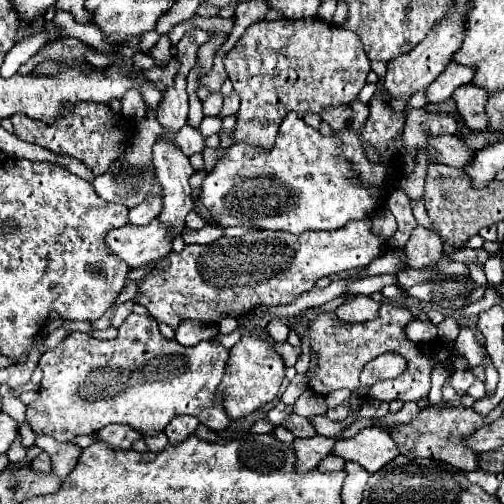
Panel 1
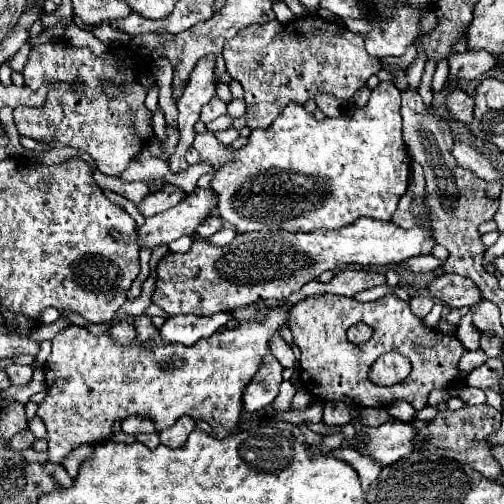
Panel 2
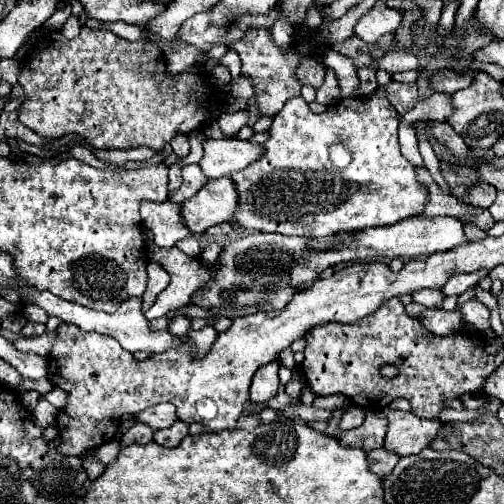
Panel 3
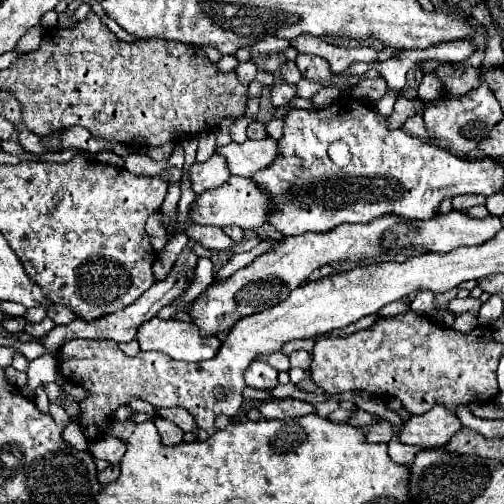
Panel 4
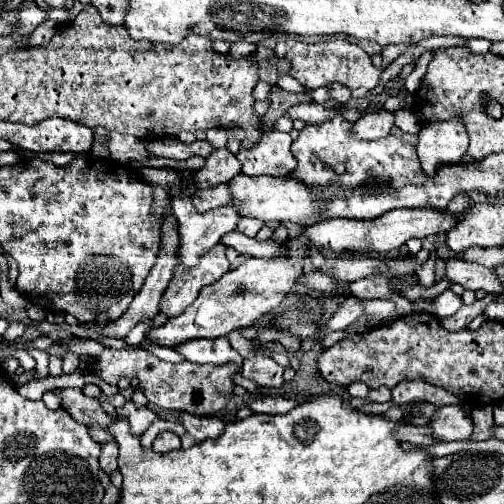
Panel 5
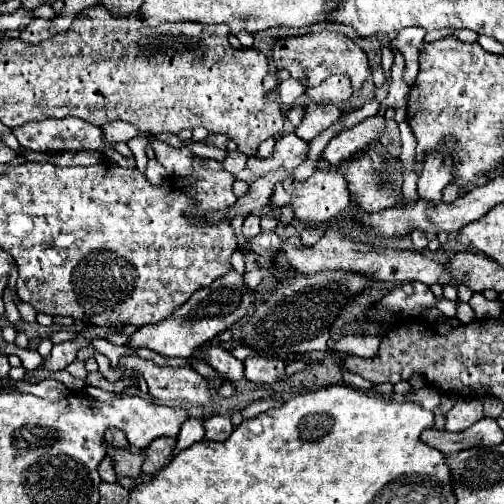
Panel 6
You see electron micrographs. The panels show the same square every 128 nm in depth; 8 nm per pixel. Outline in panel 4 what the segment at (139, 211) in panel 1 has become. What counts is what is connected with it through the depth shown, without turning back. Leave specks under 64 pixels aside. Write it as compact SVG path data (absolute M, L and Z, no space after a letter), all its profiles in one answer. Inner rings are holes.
M130 154L126 158L126 166L124 166L128 172L134 172L134 174L148 174L148 176L156 176L158 172L162 172L166 168L166 160L162 162L156 162L152 160L150 156L140 156L140 154ZM216 154L210 160L202 162L202 164L194 162L182 176L186 176L192 182L192 190L196 194L200 194L200 192L204 192L208 188L216 188L216 186L224 184L224 180L230 178L228 166Z

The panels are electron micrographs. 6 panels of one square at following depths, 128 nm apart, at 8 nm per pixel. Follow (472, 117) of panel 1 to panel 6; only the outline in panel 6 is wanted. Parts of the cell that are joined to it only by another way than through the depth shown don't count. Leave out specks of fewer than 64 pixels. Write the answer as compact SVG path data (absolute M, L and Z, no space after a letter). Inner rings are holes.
M378 114L378 116L366 118L364 122L348 128L348 130L342 130L328 142L322 158L332 166L342 164L350 156L354 156L358 150L376 142L384 134L384 122L386 122L384 116Z

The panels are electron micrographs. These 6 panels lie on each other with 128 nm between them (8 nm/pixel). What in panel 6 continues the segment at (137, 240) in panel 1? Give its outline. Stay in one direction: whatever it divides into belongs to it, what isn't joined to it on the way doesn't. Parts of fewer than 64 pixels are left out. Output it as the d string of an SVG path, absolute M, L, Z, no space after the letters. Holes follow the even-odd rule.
M316 170L308 180L298 182L294 180L294 176L286 176L282 182L278 182L272 190L270 196L270 206L272 208L284 208L284 206L292 206L294 208L294 218L298 218L300 222L306 224L320 224L320 222L328 222L332 220L336 214L340 214L342 210L346 210L350 204L350 192L346 188L346 180L340 172L320 172Z

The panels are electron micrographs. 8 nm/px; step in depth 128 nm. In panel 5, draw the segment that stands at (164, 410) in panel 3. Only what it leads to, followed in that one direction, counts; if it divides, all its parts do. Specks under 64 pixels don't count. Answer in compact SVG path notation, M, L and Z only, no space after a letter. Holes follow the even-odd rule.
M180 412L178 420L186 428L186 432L196 438L196 442L202 442L206 438L218 438L224 432L224 422L214 418L214 416L198 418L198 416L192 416L188 412Z

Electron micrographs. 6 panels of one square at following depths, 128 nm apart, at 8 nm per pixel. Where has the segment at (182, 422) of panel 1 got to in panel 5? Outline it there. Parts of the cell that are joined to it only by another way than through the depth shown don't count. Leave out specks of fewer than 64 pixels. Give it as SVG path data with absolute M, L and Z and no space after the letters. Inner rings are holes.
M166 430L166 432L160 432L158 438L154 440L154 446L152 446L156 452L170 452L170 450L178 450L180 448L180 438Z

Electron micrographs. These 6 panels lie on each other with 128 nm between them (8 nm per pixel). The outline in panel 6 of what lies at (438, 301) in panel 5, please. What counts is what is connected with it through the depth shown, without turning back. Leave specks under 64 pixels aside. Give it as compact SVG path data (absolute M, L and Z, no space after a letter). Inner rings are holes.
M458 300L456 318L458 318L462 324L470 324L470 322L474 320L474 310L470 308L470 304L466 304L466 302L460 302L460 300Z

